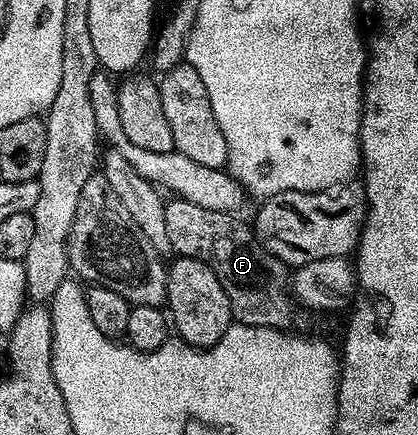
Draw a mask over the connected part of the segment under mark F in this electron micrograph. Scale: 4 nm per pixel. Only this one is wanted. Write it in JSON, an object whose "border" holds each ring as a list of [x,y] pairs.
{"border":[[[172,199],[164,206],[166,211],[166,235],[172,244],[172,253],[198,259],[218,275],[218,283],[222,283],[222,291],[226,291],[226,299],[230,299],[230,311],[233,322],[254,327],[270,327],[287,330],[292,321],[292,305],[294,298],[290,292],[290,269],[283,265],[274,255],[270,255],[256,240],[255,232],[248,229],[232,213],[210,211],[181,199]]]}

